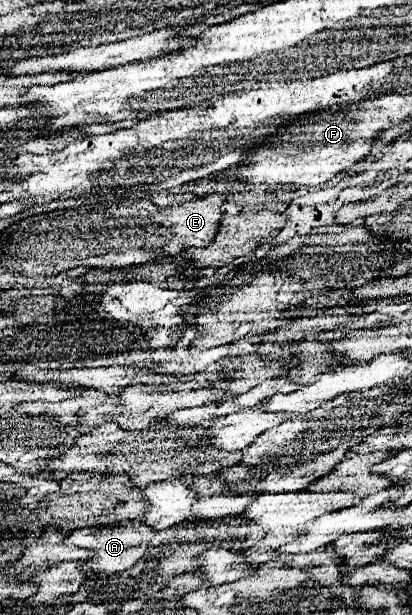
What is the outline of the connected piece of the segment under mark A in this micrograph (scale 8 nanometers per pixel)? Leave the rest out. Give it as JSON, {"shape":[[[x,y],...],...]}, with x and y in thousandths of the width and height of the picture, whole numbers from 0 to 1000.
{"shape":[[[301,847],[282,855],[204,857],[204,860],[180,860],[160,867],[160,883],[184,886],[184,889],[209,889],[223,896],[223,909],[199,912],[204,922],[194,928],[233,928],[233,932],[257,932],[277,935],[286,928],[301,928],[320,922],[330,912],[337,912],[359,891],[362,880],[374,872],[371,862],[352,850],[330,847]]]}

